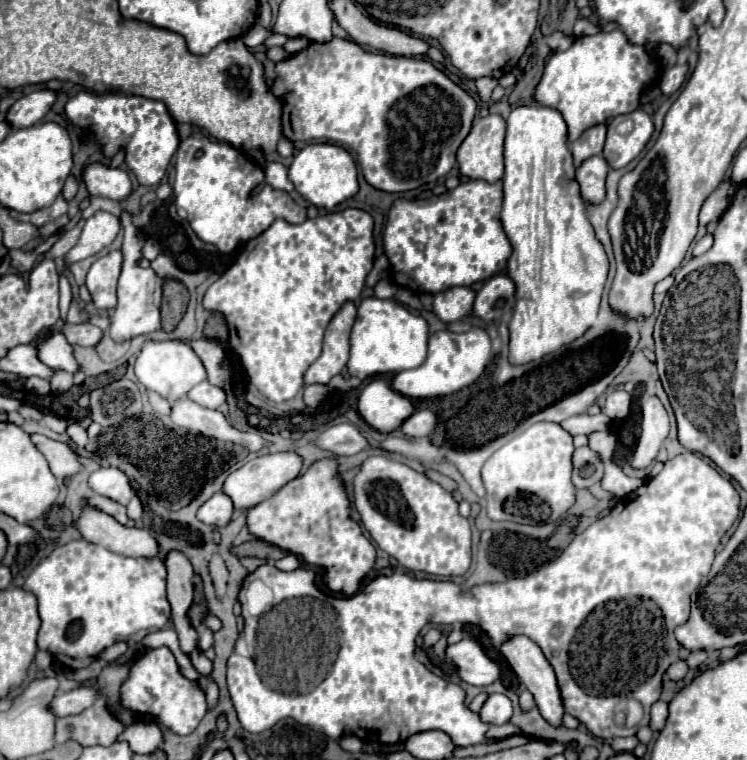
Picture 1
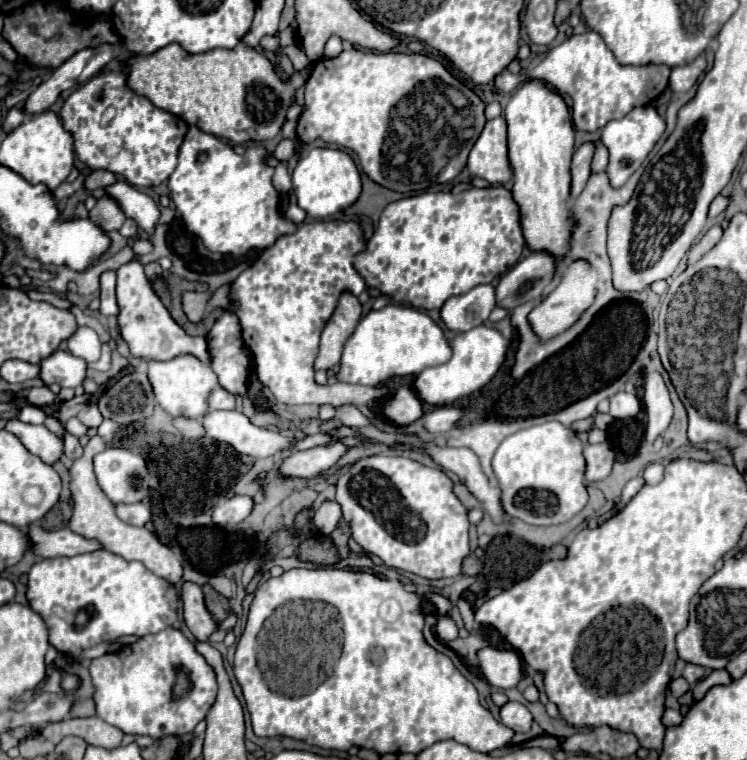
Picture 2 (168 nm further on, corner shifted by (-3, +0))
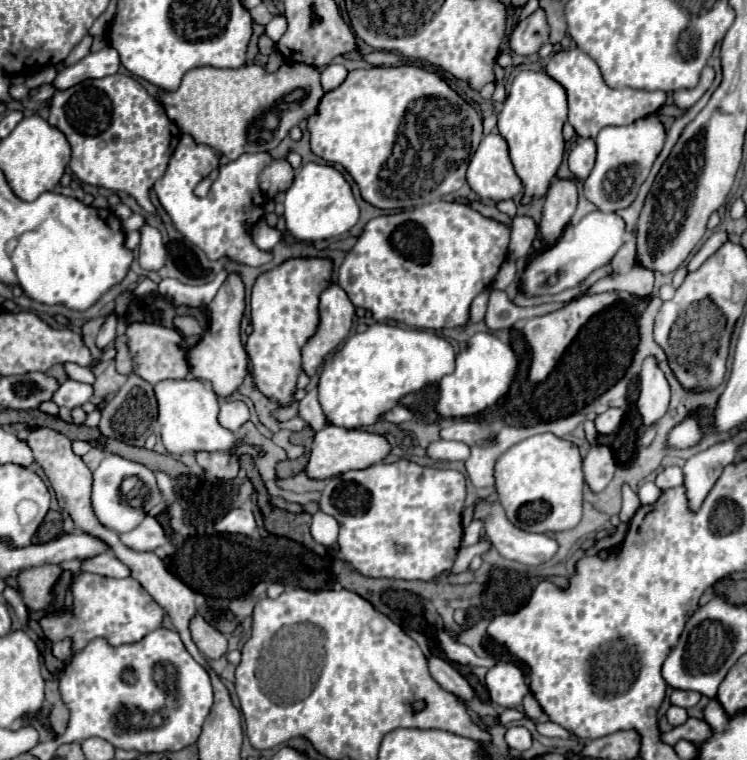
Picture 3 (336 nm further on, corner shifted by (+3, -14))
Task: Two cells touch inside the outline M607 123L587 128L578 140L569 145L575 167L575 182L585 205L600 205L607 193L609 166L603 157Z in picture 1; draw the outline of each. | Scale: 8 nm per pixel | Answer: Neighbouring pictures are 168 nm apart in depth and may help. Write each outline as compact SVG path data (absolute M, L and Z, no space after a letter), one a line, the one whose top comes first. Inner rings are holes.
M598 123L587 128L578 140L569 145L573 157L574 167L580 166L591 156L603 155L604 143L607 135L607 123Z
M603 155L591 156L575 167L575 182L585 205L600 205L607 193L609 166Z

